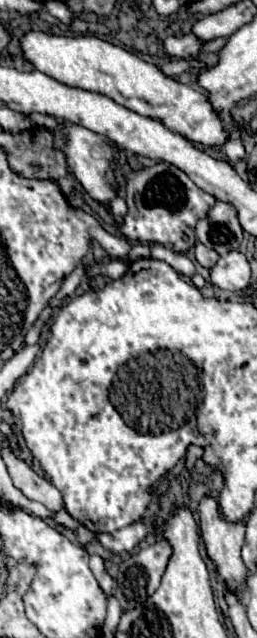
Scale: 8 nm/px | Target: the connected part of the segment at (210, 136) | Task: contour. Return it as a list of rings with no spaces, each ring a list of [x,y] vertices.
[[[31,31],[21,39],[23,57],[35,65],[35,69],[59,79],[65,85],[97,91],[115,103],[143,115],[161,121],[169,131],[187,137],[193,143],[207,147],[223,147],[231,133],[221,125],[219,111],[211,105],[205,93],[195,91],[189,85],[165,75],[157,65],[151,65],[133,53],[101,41],[97,37],[57,37],[41,31]]]

